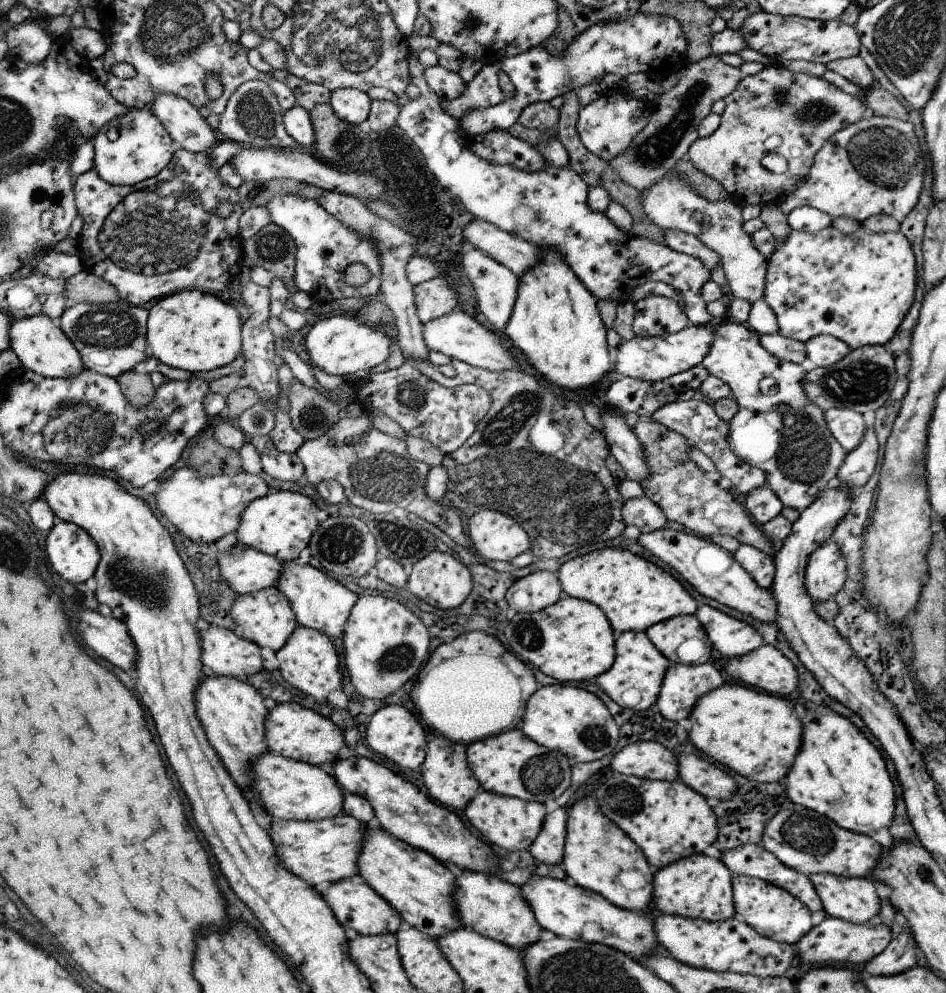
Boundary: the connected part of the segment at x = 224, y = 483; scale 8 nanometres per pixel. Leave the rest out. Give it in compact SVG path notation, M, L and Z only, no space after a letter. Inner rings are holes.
M185 466L176 471L169 479L160 482L158 492L156 492L156 502L157 508L176 526L178 532L193 541L215 543L222 536L236 532L247 507L260 497L268 495L268 490L270 490L268 484L259 475L242 472L234 476L201 477L192 467Z

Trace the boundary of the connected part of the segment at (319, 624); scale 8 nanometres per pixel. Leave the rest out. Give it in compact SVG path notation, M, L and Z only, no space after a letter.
M283 561L282 566L276 588L291 602L298 624L322 631L330 635L330 638L341 637L360 596L326 574L316 563L300 566L293 561Z

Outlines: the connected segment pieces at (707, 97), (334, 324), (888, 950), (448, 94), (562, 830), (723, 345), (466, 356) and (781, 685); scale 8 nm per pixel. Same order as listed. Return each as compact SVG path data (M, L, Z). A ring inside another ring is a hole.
M714 54L700 62L687 64L687 68L679 71L678 75L680 76L678 84L656 99L655 108L644 130L634 137L633 143L623 153L609 162L614 173L618 172L624 182L638 190L644 191L651 185L655 185L664 175L673 170L676 163L686 157L690 145L699 137L698 129L701 120L713 112L712 105L717 100L730 95L734 85L744 78L738 67L725 64L719 56Z
M355 315L332 316L326 320L311 324L304 344L314 371L321 375L326 372L328 376L342 376L350 374L366 374L370 368L382 364L390 354L391 338L382 328L371 327L366 322L358 320Z
M910 932L892 937L890 944L864 965L866 976L888 976L906 972L917 965L916 941Z
M440 64L425 67L424 74L430 90L439 99L454 100L464 94L467 89L467 83L463 81L459 73L448 70Z
M556 807L546 813L538 836L528 848L536 860L546 864L560 864L564 854L567 822L565 807Z
M726 319L724 324L720 324L720 328L715 334L715 339L710 347L709 353L704 357L701 362L707 369L710 375L721 378L726 384L730 385L731 394L737 400L739 404L738 412L734 415L734 418L729 422L729 443L734 454L747 462L750 466L758 467L763 470L766 475L766 483L776 493L776 496L780 499L784 507L790 506L799 513L806 510L826 489L834 483L836 473L840 468L840 465L844 462L845 456L848 452L842 448L842 445L834 438L834 435L830 432L828 425L826 424L823 410L812 403L808 398L805 390L803 389L803 380L805 379L806 370L798 363L785 361L779 359L777 356L770 354L760 342L759 333L752 331L747 324L740 324L730 319Z
M459 308L454 309L449 315L423 324L423 339L429 350L442 352L448 358L458 359L475 367L498 372L516 371L516 368L520 368L520 362L510 354L512 348L504 348L496 332L486 329Z
M764 643L741 657L726 660L726 672L771 695L788 697L797 689L799 674L792 661L774 645Z

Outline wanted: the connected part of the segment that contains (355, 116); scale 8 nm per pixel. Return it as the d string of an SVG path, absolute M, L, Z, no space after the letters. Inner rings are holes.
M350 87L335 90L328 103L339 119L353 125L365 126L371 109L371 100L365 91Z

